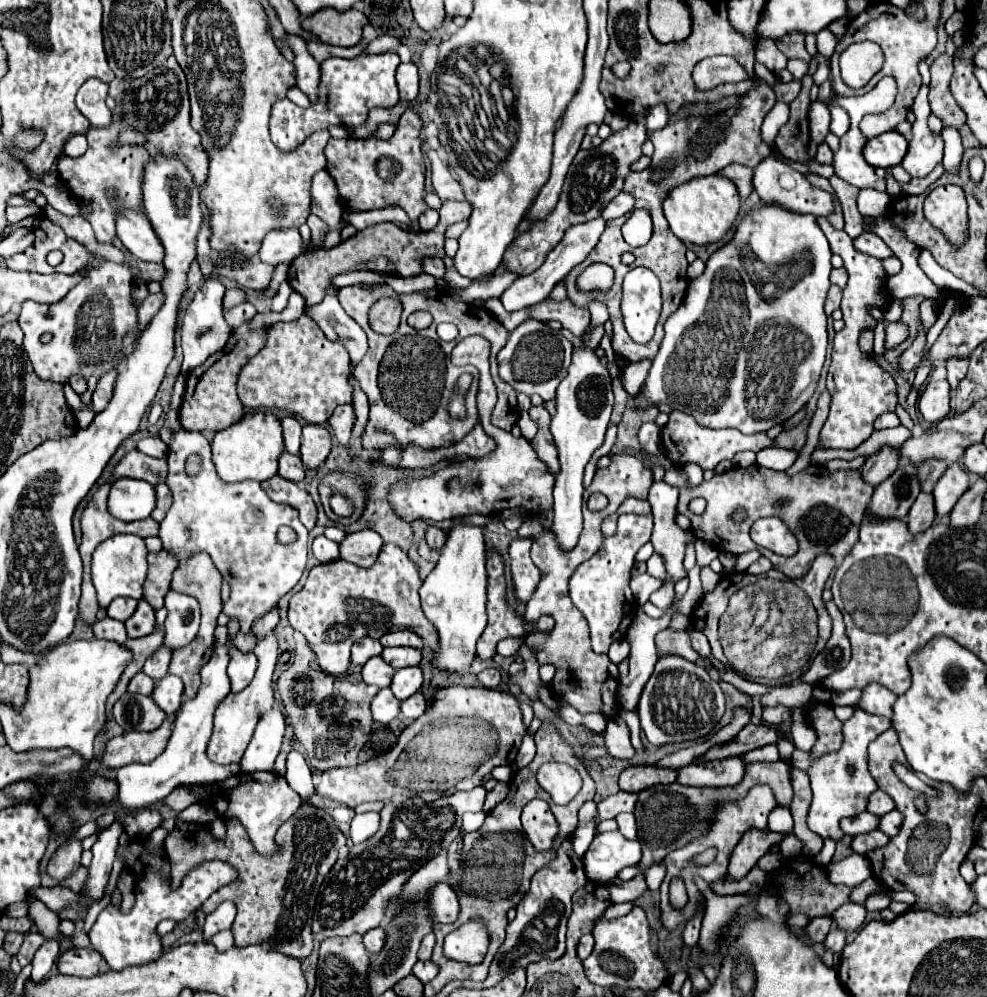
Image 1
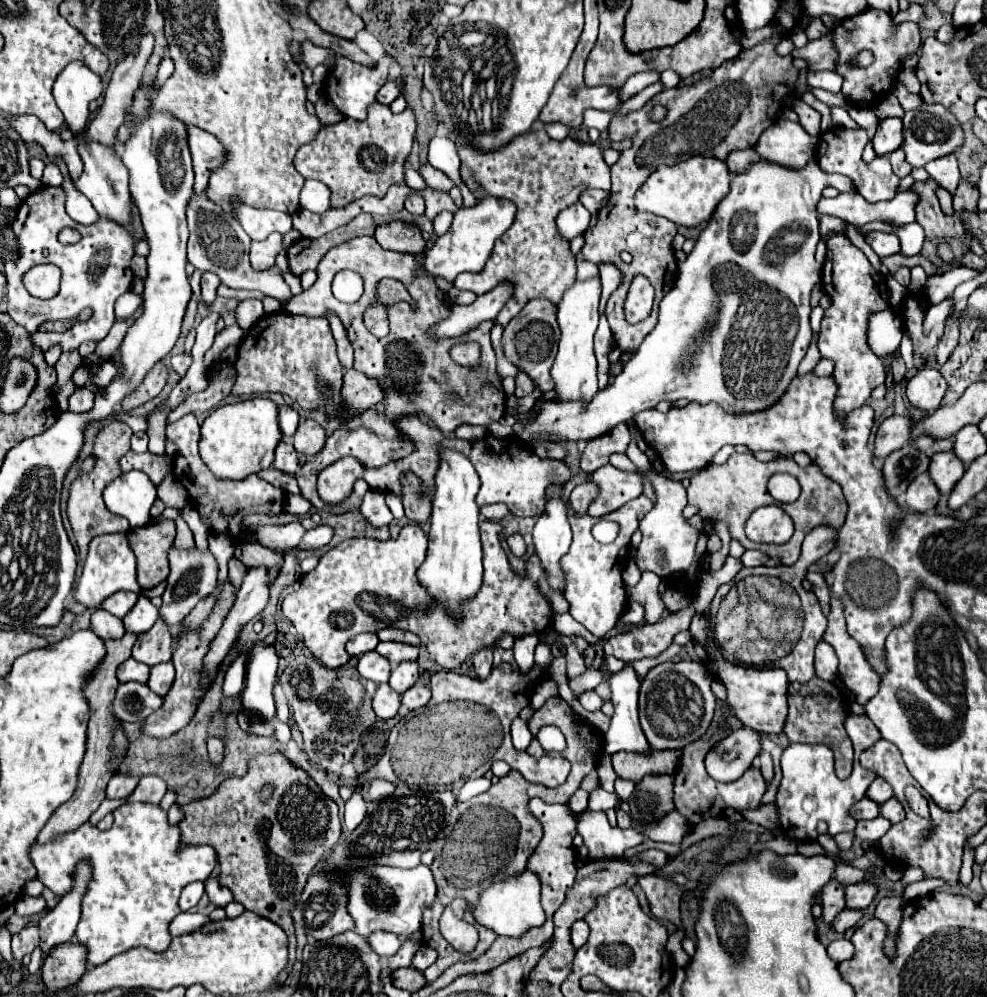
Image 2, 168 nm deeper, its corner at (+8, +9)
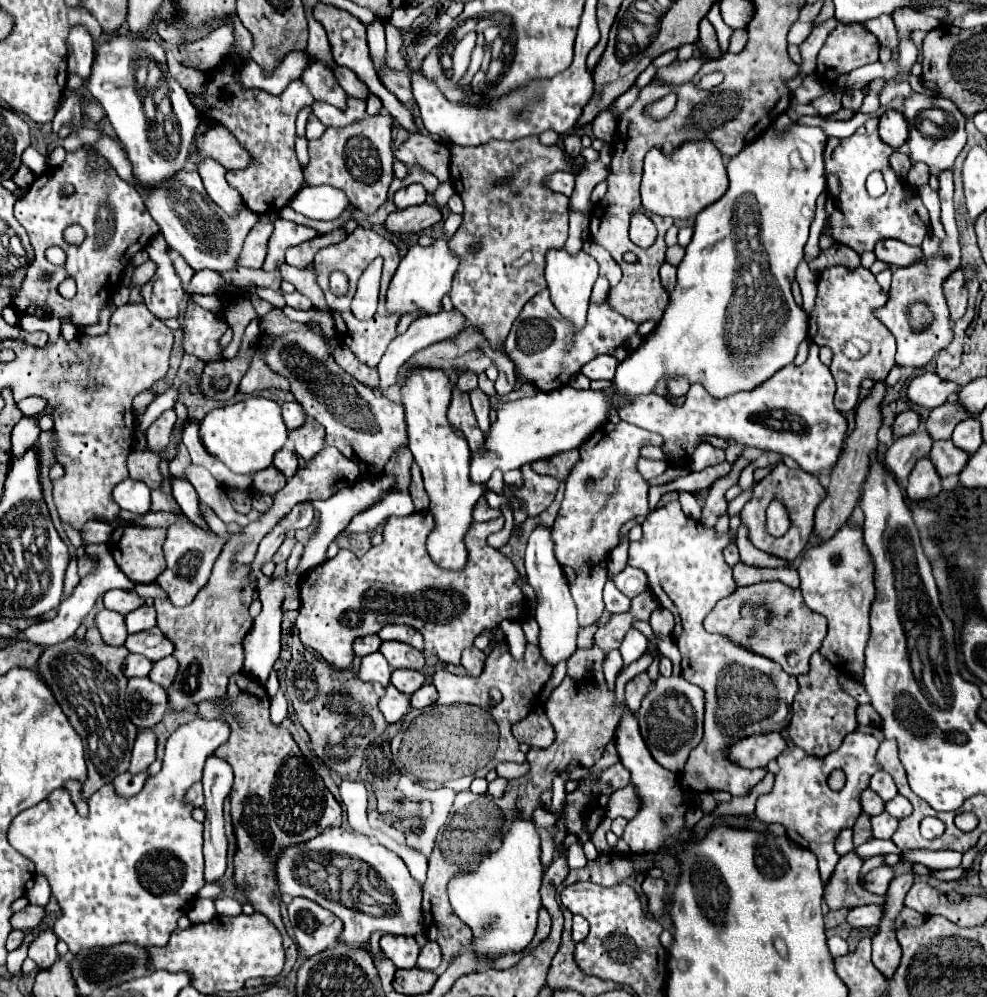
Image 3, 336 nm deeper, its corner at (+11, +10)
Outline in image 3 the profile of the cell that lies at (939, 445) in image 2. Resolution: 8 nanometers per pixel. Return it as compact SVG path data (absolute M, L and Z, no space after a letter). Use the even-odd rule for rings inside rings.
M954 393L948 403L944 403L942 407L936 407L926 423L928 433L932 435L932 439L950 439L954 427L964 421L968 417L966 409L962 407L962 403L958 401L958 393Z

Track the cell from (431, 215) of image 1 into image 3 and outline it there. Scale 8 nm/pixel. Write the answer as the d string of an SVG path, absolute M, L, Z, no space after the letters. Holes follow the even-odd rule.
M414 183L414 185L408 185L408 187L402 187L394 193L392 197L392 203L396 205L396 209L406 209L406 207L412 207L412 205L420 205L426 201L426 189L420 185L420 183Z

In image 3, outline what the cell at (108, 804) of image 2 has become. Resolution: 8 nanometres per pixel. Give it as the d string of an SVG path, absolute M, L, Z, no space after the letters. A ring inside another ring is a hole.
M126 771L124 775L118 775L112 783L114 783L116 791L120 791L120 795L136 795L144 787L146 779L148 779L146 771L136 773L136 775L130 773L130 771Z

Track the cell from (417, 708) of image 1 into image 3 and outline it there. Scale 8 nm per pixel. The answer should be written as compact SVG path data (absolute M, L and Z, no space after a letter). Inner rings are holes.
M424 685L424 687L420 687L420 691L416 691L412 695L412 707L414 709L424 709L428 705L434 705L436 699L438 699L436 687L434 685Z

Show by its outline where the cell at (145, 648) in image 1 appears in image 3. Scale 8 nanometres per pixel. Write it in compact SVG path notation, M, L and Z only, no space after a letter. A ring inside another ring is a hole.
M92 627L86 631L84 639L76 641L76 637L72 637L64 643L46 647L36 665L36 673L52 691L74 731L82 737L88 765L88 777L82 789L84 799L88 799L88 795L98 791L104 783L110 783L114 777L124 773L130 765L130 753L138 729L124 711L128 677L122 673L122 665L126 655L126 647L106 645L96 627Z

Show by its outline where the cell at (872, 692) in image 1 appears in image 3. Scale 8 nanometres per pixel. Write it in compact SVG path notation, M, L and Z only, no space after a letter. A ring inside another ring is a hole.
M846 523L832 539L806 549L802 563L798 565L798 575L806 607L828 619L828 635L820 653L828 657L832 665L862 675L864 647L868 641L868 611L874 599L874 567L870 553L862 543L862 527Z

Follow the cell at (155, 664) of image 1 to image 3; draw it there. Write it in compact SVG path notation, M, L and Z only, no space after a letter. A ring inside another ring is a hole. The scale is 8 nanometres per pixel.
M154 627L152 631L144 631L144 633L134 633L134 635L128 635L126 639L126 649L130 653L140 653L140 655L146 655L152 663L172 655L174 651L174 645L170 639L164 637L164 633Z

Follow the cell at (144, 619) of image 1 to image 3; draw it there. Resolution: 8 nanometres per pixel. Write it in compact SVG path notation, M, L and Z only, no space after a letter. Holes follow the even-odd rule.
M142 605L140 609L126 615L126 625L130 633L140 633L156 627L156 609L152 605Z

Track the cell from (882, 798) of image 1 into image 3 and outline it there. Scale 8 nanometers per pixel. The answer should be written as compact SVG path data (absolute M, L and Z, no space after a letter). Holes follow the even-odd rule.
M878 771L872 781L870 781L870 789L876 791L884 801L890 801L898 795L898 789L896 789L896 783L894 779L886 773L886 771Z

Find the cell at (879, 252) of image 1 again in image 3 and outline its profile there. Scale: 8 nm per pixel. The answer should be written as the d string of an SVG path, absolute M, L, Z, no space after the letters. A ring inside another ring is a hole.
M886 239L886 241L880 241L874 249L876 257L892 267L908 267L908 265L914 265L918 261L924 259L924 253L922 253L922 247L912 247L912 245L906 245L906 243L900 243L900 241L894 241L894 239Z

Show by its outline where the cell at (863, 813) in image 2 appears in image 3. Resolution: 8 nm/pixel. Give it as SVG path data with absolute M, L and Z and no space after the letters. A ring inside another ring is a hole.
M866 789L862 793L862 809L868 813L868 815L880 815L884 811L884 801L880 799L880 795L876 795L872 789Z

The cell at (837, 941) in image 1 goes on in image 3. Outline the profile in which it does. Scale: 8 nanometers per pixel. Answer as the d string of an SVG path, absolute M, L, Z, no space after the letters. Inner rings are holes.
M862 905L862 907L854 907L848 913L848 923L856 929L866 929L866 927L880 927L884 909L880 905Z

